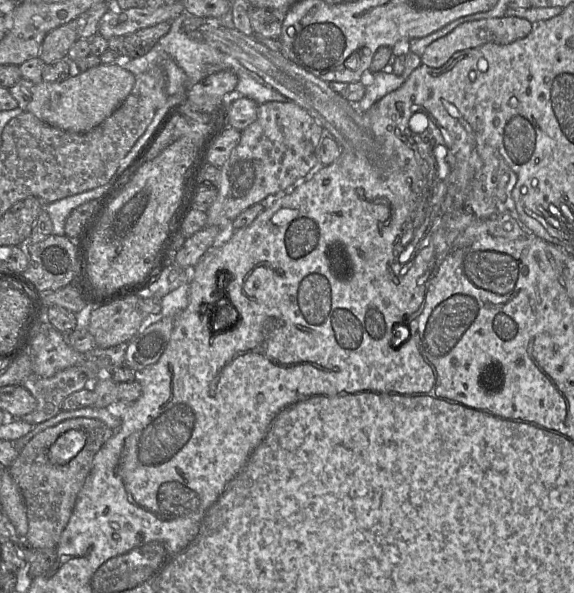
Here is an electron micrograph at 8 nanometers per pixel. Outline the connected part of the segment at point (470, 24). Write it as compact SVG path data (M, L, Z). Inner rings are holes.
M503 16L468 21L458 25L447 35L429 44L420 56L421 64L428 67L438 68L443 66L454 53L465 49L475 48L486 43L500 45L510 44L527 36L533 28L533 24L525 18L517 16Z

